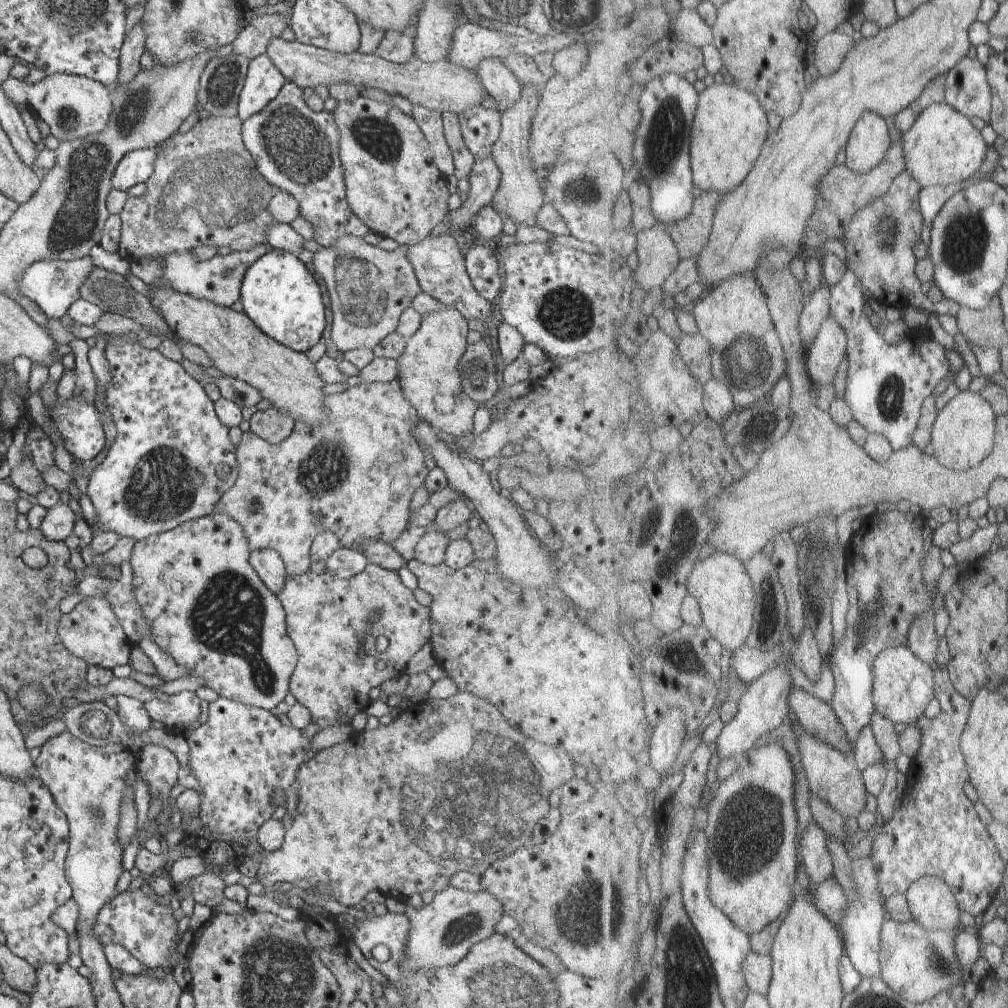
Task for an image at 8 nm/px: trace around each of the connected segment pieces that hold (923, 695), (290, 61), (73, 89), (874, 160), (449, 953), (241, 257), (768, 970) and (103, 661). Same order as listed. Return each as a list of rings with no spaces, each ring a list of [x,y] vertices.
[[[902,645],[883,652],[875,664],[877,681],[874,696],[877,710],[896,723],[916,724],[937,698],[937,673],[909,646]]]
[[[279,37],[273,38],[266,49],[268,58],[274,63],[274,66],[285,76],[286,80],[296,84],[301,89],[327,86],[332,83],[354,84],[360,88],[376,88],[384,90],[390,95],[398,95],[407,98],[414,106],[420,105],[432,110],[454,110],[458,105],[478,106],[481,105],[484,95],[488,96],[484,90],[476,72],[470,72],[455,64],[448,64],[447,61],[438,61],[435,63],[425,63],[412,57],[407,63],[394,64],[380,58],[376,53],[363,55],[361,50],[351,53],[335,53],[328,49],[304,44],[300,41],[285,41]]]
[[[55,72],[47,74],[40,81],[30,83],[27,91],[31,112],[46,122],[52,136],[60,143],[95,135],[102,132],[109,123],[113,109],[112,90],[90,77]]]
[[[876,111],[865,112],[846,148],[846,164],[855,171],[867,173],[878,167],[892,148],[892,132],[886,117]]]
[[[447,886],[445,889],[435,891],[432,902],[427,905],[424,904],[422,910],[416,910],[406,900],[402,901],[402,904],[404,904],[405,913],[411,922],[411,931],[405,951],[405,959],[409,960],[410,968],[445,968],[455,965],[466,956],[471,946],[490,938],[495,933],[498,921],[505,915],[502,903],[486,888],[472,892]]]
[[[267,244],[256,245],[249,251],[233,251],[230,255],[215,255],[210,260],[197,262],[193,250],[183,253],[156,255],[166,261],[164,275],[154,282],[154,285],[172,285],[178,292],[186,293],[199,299],[212,301],[216,305],[230,307],[241,295],[241,284],[248,267],[252,266],[266,251],[270,250]]]
[[[753,950],[745,964],[745,971],[754,992],[769,996],[775,979],[775,956],[763,955]]]
[[[84,597],[70,613],[61,616],[57,635],[63,646],[88,666],[112,669],[129,664],[131,646],[113,611],[113,605],[105,598]]]

